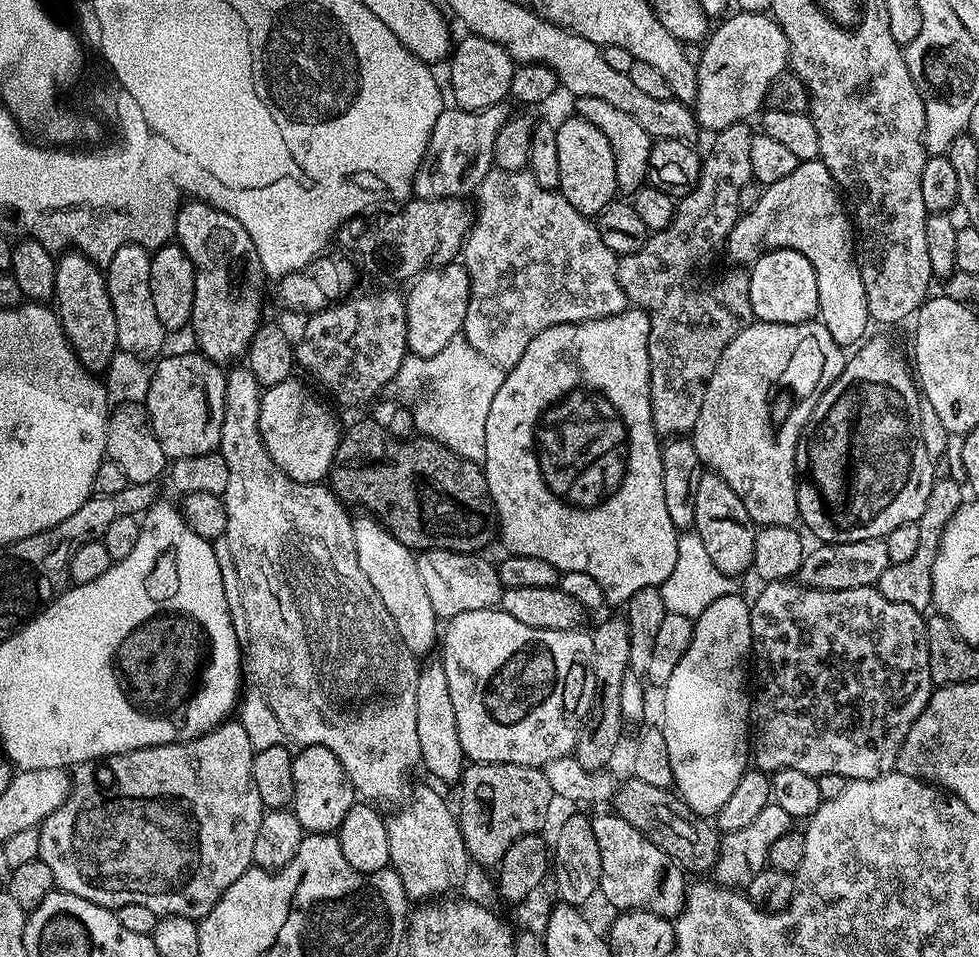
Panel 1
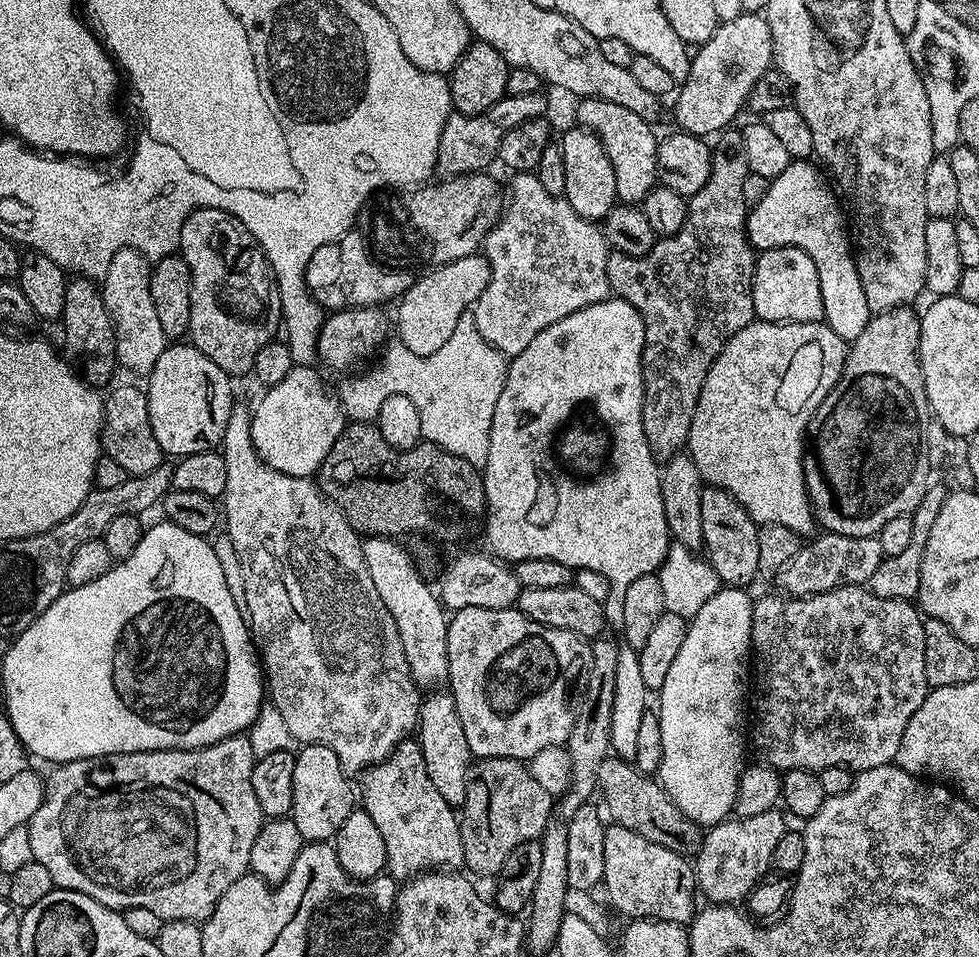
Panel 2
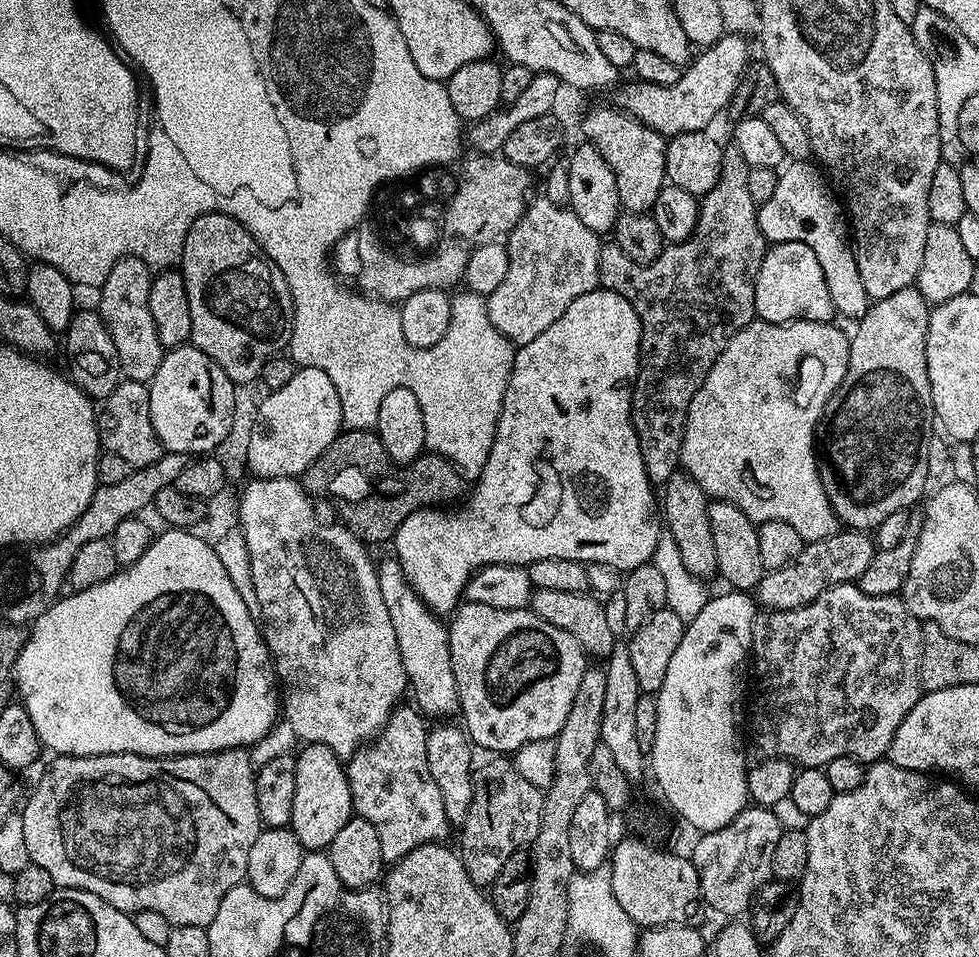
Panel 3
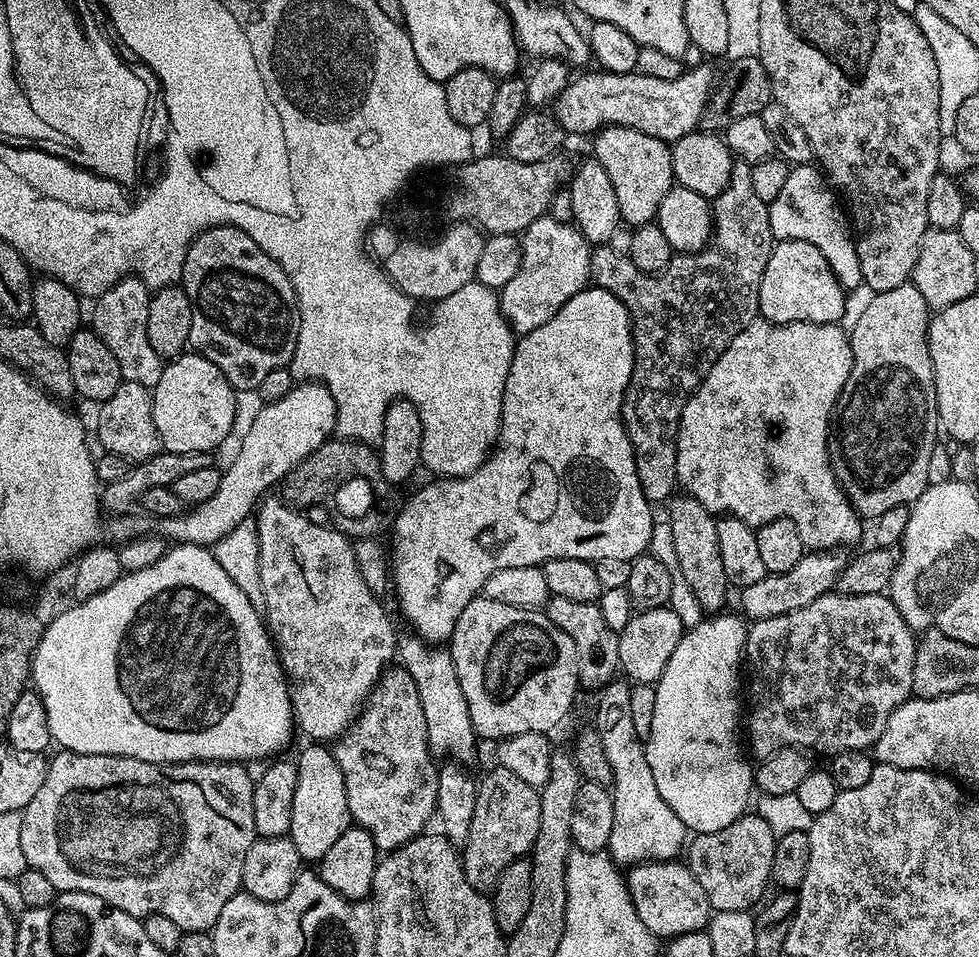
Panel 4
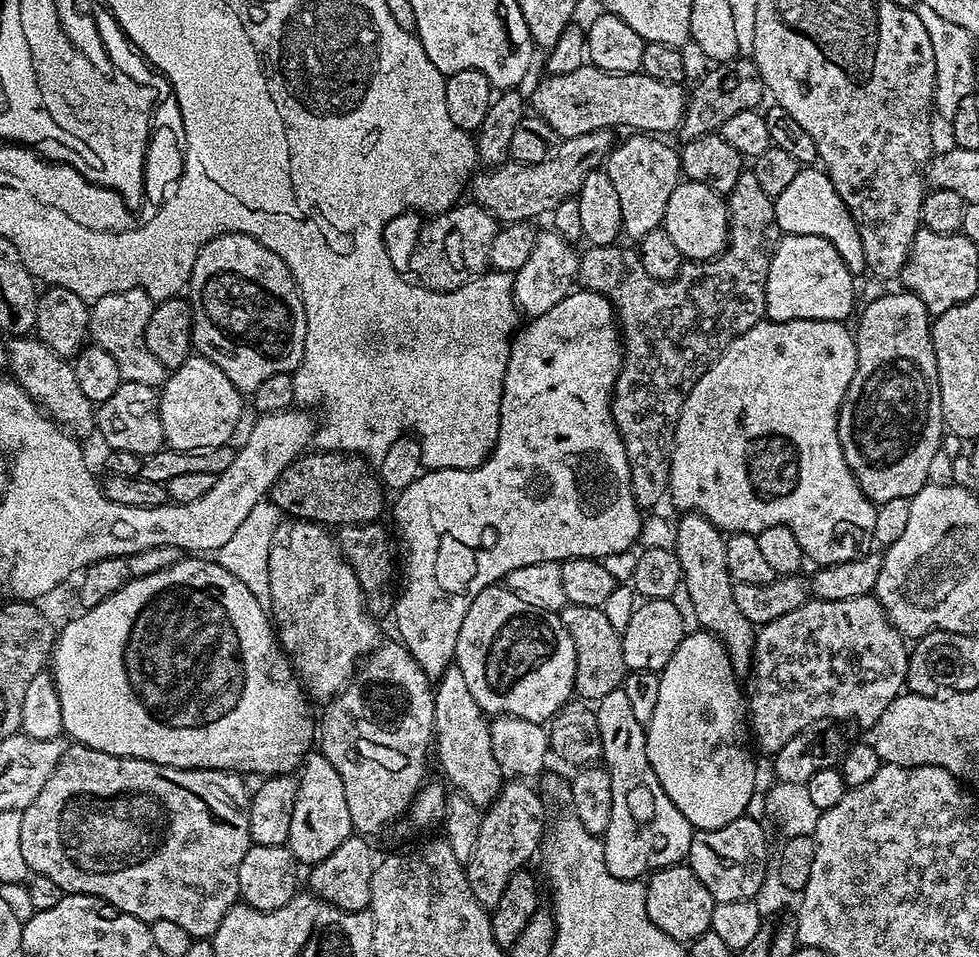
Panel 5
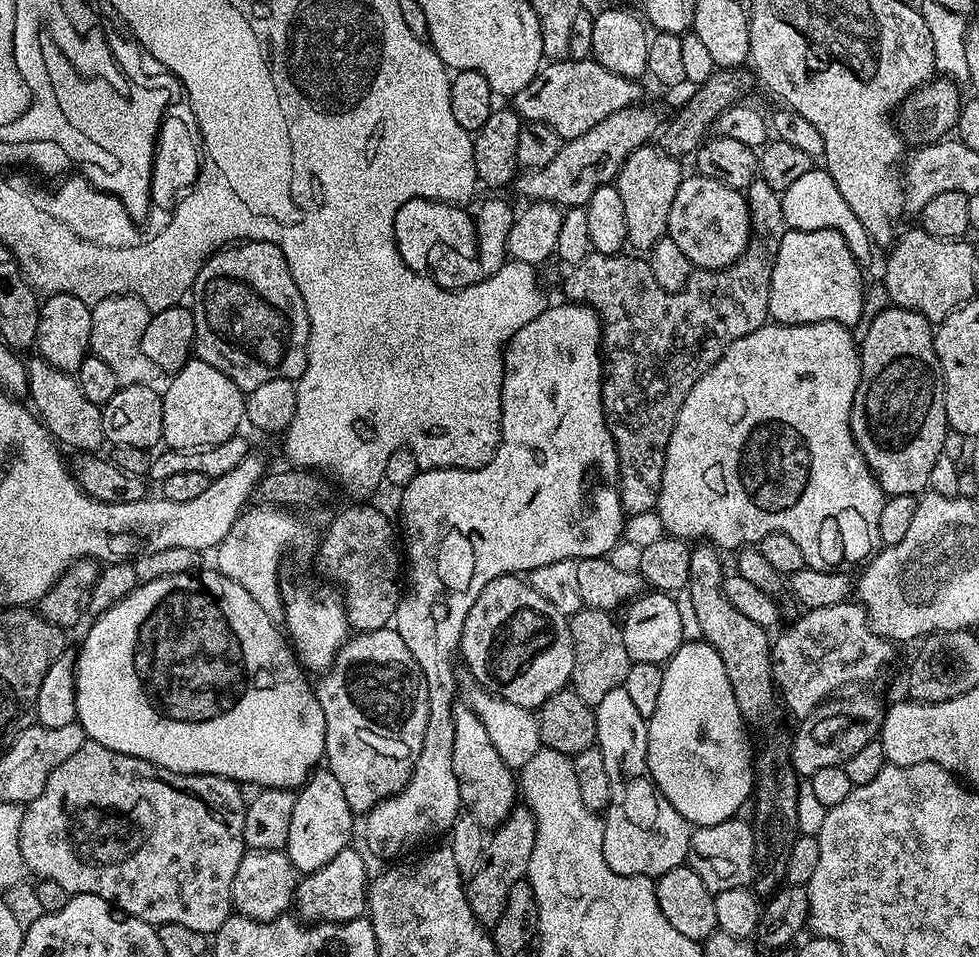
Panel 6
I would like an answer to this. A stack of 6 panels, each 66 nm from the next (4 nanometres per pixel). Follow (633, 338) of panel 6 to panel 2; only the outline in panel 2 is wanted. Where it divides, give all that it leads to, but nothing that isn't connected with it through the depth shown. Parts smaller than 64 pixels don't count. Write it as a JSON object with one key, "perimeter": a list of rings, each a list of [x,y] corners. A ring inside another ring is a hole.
{"perimeter":[[[725,130],[719,133],[717,144],[712,148],[712,169],[710,170],[710,178],[706,182],[706,186],[702,186],[702,190],[698,190],[698,194],[694,194],[688,200],[688,217],[682,226],[682,230],[678,230],[678,234],[667,238],[657,239],[656,244],[651,248],[645,256],[631,256],[630,254],[622,254],[621,252],[609,251],[606,258],[606,278],[608,279],[608,287],[619,299],[630,302],[630,306],[634,306],[634,310],[638,310],[638,314],[644,323],[644,401],[642,402],[642,430],[646,430],[646,442],[650,442],[650,450],[656,456],[657,461],[663,462],[675,456],[687,445],[688,435],[690,434],[690,422],[694,422],[694,406],[698,406],[698,394],[702,390],[702,382],[706,382],[706,374],[710,370],[710,366],[718,358],[718,354],[726,346],[726,342],[734,334],[738,334],[738,330],[742,330],[746,325],[753,323],[756,311],[754,310],[754,302],[752,301],[752,275],[756,269],[757,253],[751,244],[748,243],[748,213],[750,206],[742,198],[742,182],[746,182],[748,177],[748,163],[746,162],[746,146],[744,145],[743,131]]]}

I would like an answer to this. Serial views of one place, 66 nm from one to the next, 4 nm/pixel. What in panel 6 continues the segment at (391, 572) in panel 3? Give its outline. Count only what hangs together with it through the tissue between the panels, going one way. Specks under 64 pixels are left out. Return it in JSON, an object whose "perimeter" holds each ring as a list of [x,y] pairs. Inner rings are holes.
{"perimeter":[[[466,706],[453,707],[454,718],[454,774],[458,778],[458,790],[463,811],[472,816],[486,830],[495,829],[507,820],[513,808],[518,804],[518,780],[513,769],[509,768],[502,758],[498,758],[498,750],[490,742],[490,734],[486,734],[486,726],[482,726],[479,718]]]}

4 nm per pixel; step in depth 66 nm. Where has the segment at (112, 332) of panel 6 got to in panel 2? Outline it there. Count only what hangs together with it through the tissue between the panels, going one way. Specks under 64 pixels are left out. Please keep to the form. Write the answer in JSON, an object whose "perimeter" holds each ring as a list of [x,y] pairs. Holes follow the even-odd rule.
{"perimeter":[[[121,248],[110,262],[110,270],[106,270],[102,281],[102,295],[104,305],[112,319],[114,326],[114,342],[116,343],[116,359],[121,369],[129,368],[137,372],[140,378],[147,377],[154,370],[154,362],[162,355],[162,350],[168,347],[170,341],[166,334],[162,334],[162,325],[158,323],[158,314],[154,310],[154,298],[150,298],[150,278],[152,264],[136,249]]]}

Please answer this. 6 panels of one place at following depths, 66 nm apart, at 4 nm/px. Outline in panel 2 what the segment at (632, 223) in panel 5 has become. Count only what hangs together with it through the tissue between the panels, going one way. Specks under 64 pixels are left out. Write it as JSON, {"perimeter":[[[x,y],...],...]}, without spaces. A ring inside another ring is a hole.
{"perimeter":[[[586,96],[575,101],[576,116],[581,125],[599,138],[606,150],[606,158],[610,158],[610,166],[614,166],[614,186],[616,187],[616,198],[621,204],[639,205],[650,194],[652,188],[657,187],[658,177],[656,175],[656,146],[658,136],[652,133],[653,125],[647,120],[638,118],[634,110],[626,110],[626,106],[618,106],[618,102],[610,102],[606,98],[594,98]]]}

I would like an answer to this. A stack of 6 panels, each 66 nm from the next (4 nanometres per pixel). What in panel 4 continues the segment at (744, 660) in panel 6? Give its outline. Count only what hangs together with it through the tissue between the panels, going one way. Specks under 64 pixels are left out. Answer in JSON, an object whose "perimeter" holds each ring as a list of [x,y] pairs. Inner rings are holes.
{"perimeter":[[[676,494],[667,501],[670,534],[674,534],[674,554],[678,554],[678,566],[675,571],[686,578],[686,586],[698,598],[700,608],[706,614],[716,614],[728,600],[730,585],[726,570],[722,566],[722,553],[718,550],[717,517],[702,506],[694,497],[687,494]]]}

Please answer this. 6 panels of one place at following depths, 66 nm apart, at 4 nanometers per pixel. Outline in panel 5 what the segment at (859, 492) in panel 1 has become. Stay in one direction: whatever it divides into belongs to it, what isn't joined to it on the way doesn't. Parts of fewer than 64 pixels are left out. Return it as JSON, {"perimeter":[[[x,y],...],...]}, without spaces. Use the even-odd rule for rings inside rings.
{"perimeter":[[[899,290],[876,296],[854,324],[856,369],[844,395],[838,418],[838,442],[852,477],[873,504],[890,498],[911,498],[928,483],[930,461],[941,452],[946,429],[942,418],[942,394],[938,386],[938,358],[934,354],[932,320],[913,292]]]}

